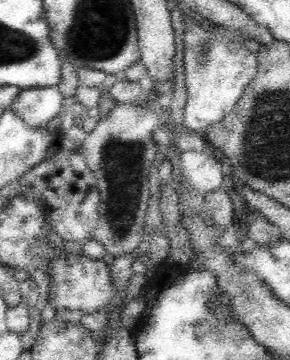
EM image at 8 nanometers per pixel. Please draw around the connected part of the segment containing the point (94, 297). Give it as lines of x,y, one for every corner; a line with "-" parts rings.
82,253
69,257
63,254
50,263
48,275
50,277
49,302
57,309
80,309
87,314
98,310
105,313
109,311
109,303
117,289
112,285
109,262
106,258
92,259

